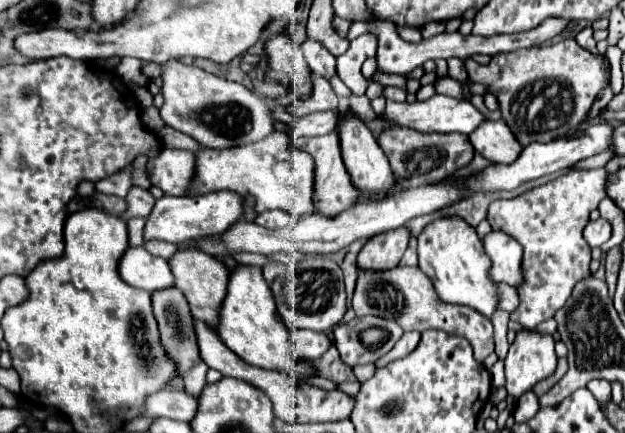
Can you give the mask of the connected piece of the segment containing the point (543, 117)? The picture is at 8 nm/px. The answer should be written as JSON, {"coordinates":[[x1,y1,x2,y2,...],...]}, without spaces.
{"coordinates":[[574,38,552,46,502,52,496,54,486,66,468,58,466,70,470,80,488,84,490,92,500,102,504,122,510,126,522,146,566,136,586,120,594,98,608,84,604,60,580,48]]}

